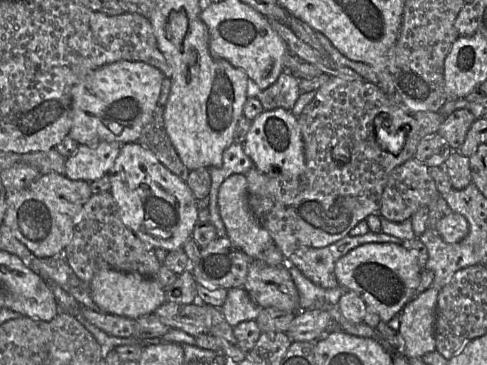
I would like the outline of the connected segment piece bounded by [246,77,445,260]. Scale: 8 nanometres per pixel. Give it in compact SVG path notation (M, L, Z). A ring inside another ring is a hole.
M331 77L316 91L313 100L307 104L297 117L300 133L304 144L305 169L299 176L280 175L279 173L263 173L256 167L246 173L248 204L257 221L269 232L274 244L282 251L287 260L293 252L301 247L323 248L348 236L349 232L362 220L371 214L378 214L381 196L385 189L390 173L407 160L414 157L418 144L424 138L436 134L445 118L439 112L418 112L410 110L404 105L399 96L388 97L380 88L366 80L345 80Z

